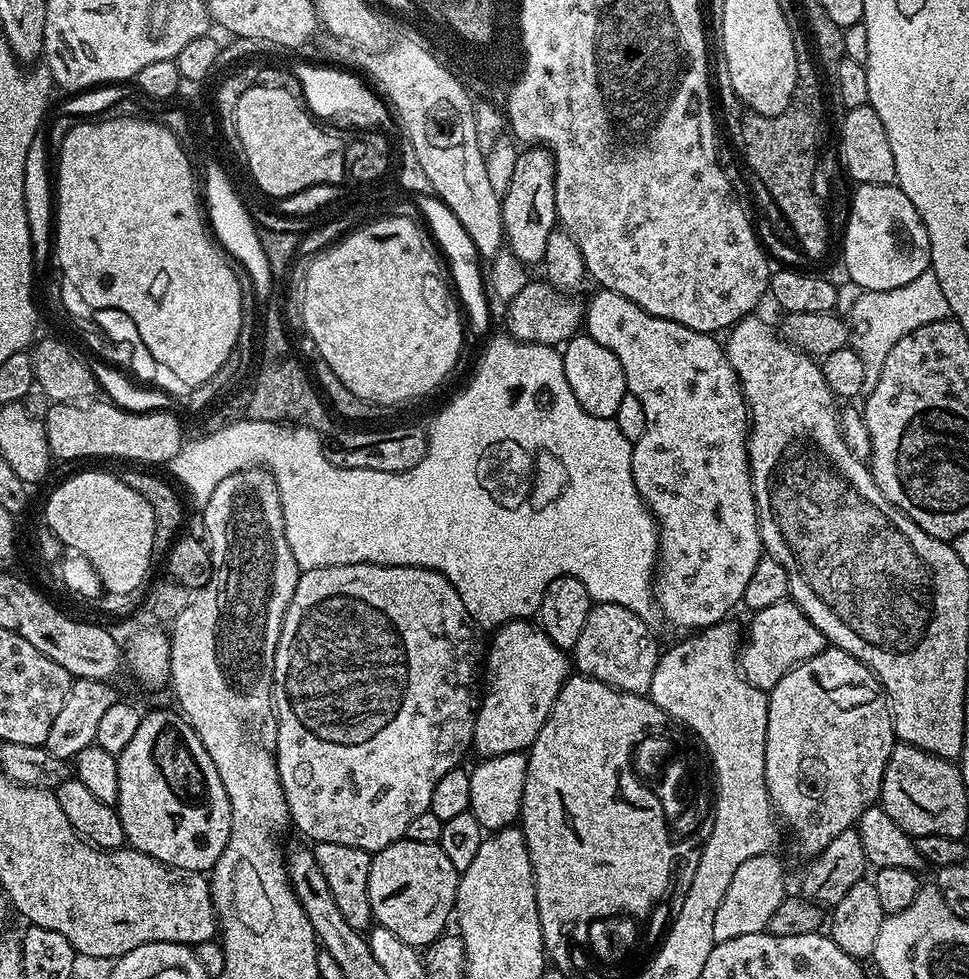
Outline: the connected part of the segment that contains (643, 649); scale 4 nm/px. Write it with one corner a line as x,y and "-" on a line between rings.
593,603
574,649
575,671
581,676
593,676
619,692
647,693
662,651
648,628
651,628
649,621
626,606

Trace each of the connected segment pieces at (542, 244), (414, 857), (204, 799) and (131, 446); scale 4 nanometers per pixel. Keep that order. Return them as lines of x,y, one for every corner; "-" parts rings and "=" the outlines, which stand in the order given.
543,146
525,147
514,162
514,174
504,187
500,205
507,251
513,252
526,266
539,265
546,252
547,239
557,227
556,163
=
395,840
372,856
368,889
373,921
398,934
411,948
423,950
445,935
444,927
454,916
459,881
460,873
442,854
439,843
=
156,708
153,712
145,711
138,722
138,731
134,738
127,744
126,750
122,750
116,757
118,762
118,798
115,802
115,810
120,815
125,841
131,847
137,848
142,854
150,858
158,858
158,862
168,864
171,868
181,868
191,872
211,873
212,867
222,858
222,850
226,850
226,842
230,838
230,798
226,794
226,786
222,786
222,778
218,778
218,770
214,770
214,762
210,762
210,754
206,754
206,746
198,738
196,731
188,724
179,711
171,712
168,708
=
55,402
49,403
47,406
48,413
43,413
42,419
44,421
44,429
46,430
46,442
48,449
52,451
53,457
59,460
84,460
87,456
117,456
120,460
141,460
141,465
152,466
148,464
164,464
167,465
170,461
180,453
180,445
185,443
186,436
180,433
180,424
171,415
171,411
154,411
154,412
128,412
126,409
116,407
111,402
103,402
104,404
96,404
97,402
89,403
85,406
83,403
77,402
74,404
57,404

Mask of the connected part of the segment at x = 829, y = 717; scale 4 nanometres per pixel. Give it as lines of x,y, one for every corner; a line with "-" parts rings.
825,647
814,658
796,665
768,692
766,722
766,790
775,815
788,823
804,858
816,856
842,830
853,827
867,808
879,801
886,762
897,743
892,714
880,681
865,664
840,648

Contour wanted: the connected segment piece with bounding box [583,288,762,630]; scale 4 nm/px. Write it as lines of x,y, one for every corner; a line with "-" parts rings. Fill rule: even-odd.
600,288
596,290
589,300
586,300
586,307
584,309
583,327
586,329
586,335
594,338
594,342
606,346
606,350
614,350
614,354
618,354
618,362
622,362
622,374
626,374
626,386
629,393
638,398
638,402
642,402
642,410
646,410
646,430
642,434
642,438
635,440
632,446
632,473
634,474
634,486
638,486
638,494
643,498
644,504
648,507
649,512
656,517
658,525
658,559
656,562
656,570
654,579
652,581
652,595
656,597
656,606
661,617
665,616
670,623
676,628
688,628
684,630
699,630
702,628
709,628
712,624
716,624
720,620
729,619
731,610
735,604
739,605
743,601
746,594
746,586
750,582
750,577
754,574
754,566
758,566
760,557
762,555
762,545
760,542
760,527
758,526
758,514
756,513
756,499
754,498
754,490
752,489
752,471
748,465
748,434
750,431
750,413
748,404
744,400
744,391
740,388
740,380
736,377
736,372
730,366
728,361
728,353
722,347
715,335
699,332
698,330
690,330
690,326
682,326
678,322
670,322
666,318
658,318
654,314
650,314
646,310
639,308
634,302
630,302
630,298
622,298
622,294
614,294
614,290
606,290

